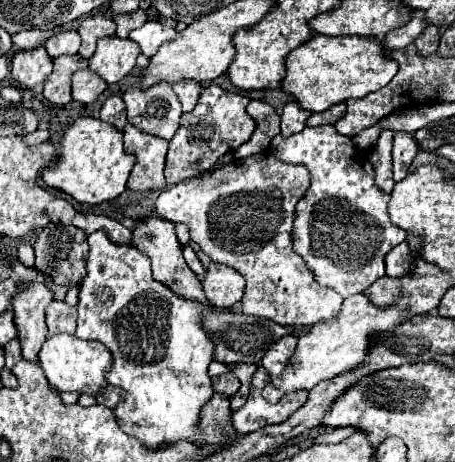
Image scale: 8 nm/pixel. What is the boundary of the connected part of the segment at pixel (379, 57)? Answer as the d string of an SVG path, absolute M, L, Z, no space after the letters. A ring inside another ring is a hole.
M314 34L306 44L302 44L292 56L286 58L286 78L282 82L284 92L292 94L306 110L324 112L326 108L346 102L350 98L364 98L370 92L380 90L398 72L398 62L390 58L390 52L376 38L368 36L322 36Z

